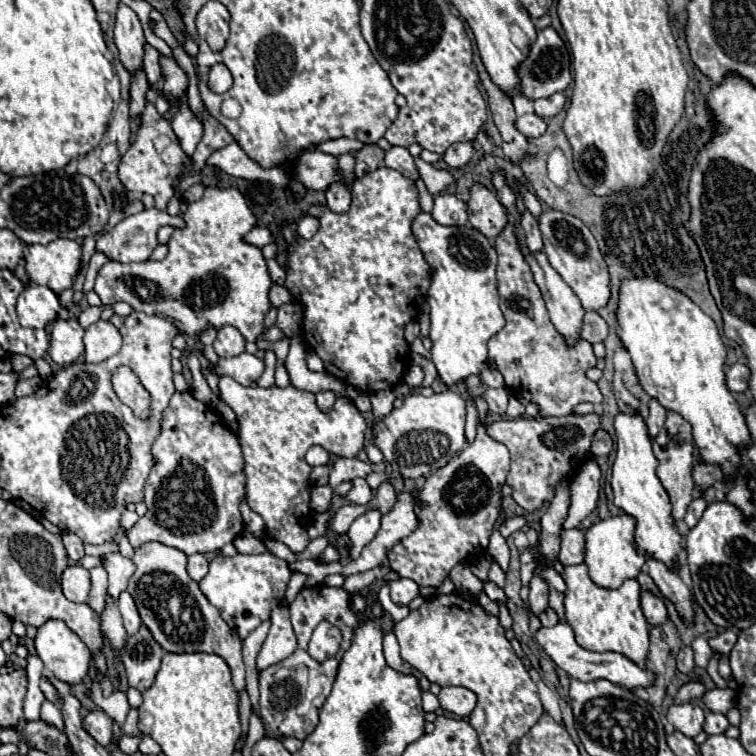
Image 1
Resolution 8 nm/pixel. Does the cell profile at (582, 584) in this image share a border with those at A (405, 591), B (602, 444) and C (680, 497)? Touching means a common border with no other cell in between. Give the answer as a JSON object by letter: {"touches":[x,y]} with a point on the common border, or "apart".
{"A":"apart","B":"apart","C":"apart"}

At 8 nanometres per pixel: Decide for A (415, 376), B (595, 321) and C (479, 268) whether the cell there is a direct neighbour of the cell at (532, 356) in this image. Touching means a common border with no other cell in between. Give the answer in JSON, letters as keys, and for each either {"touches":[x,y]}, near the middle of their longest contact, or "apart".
{"A":"apart","B":{"touches":[586,340]},"C":{"touches":[499,303]}}

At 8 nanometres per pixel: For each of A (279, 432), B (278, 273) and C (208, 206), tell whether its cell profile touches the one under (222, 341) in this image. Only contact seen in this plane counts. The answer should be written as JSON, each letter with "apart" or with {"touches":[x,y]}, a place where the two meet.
{"A":"apart","B":"apart","C":{"touches":[236,328]}}

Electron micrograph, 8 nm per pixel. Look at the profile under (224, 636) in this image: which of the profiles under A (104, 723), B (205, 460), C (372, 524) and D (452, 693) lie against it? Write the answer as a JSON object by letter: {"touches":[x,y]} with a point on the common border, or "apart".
{"A":"apart","B":{"touches":[163,544]},"C":"apart","D":"apart"}

